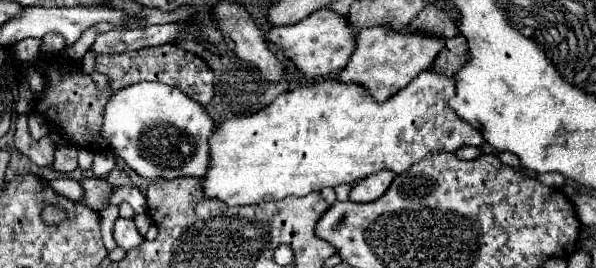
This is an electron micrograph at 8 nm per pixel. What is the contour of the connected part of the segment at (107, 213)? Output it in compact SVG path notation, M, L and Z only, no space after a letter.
M108 205L99 215L101 218L102 240L108 252L111 252L118 247L114 240L113 227L114 222L119 217L119 208L117 205Z

